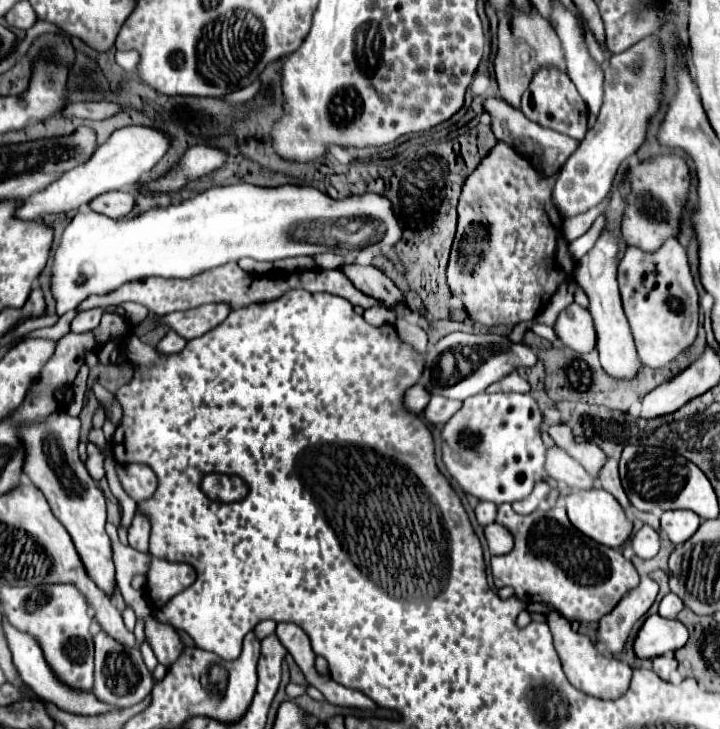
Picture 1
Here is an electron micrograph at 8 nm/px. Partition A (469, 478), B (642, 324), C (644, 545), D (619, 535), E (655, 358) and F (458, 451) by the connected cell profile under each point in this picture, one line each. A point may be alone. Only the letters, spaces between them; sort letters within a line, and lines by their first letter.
A F
B E
C
D

